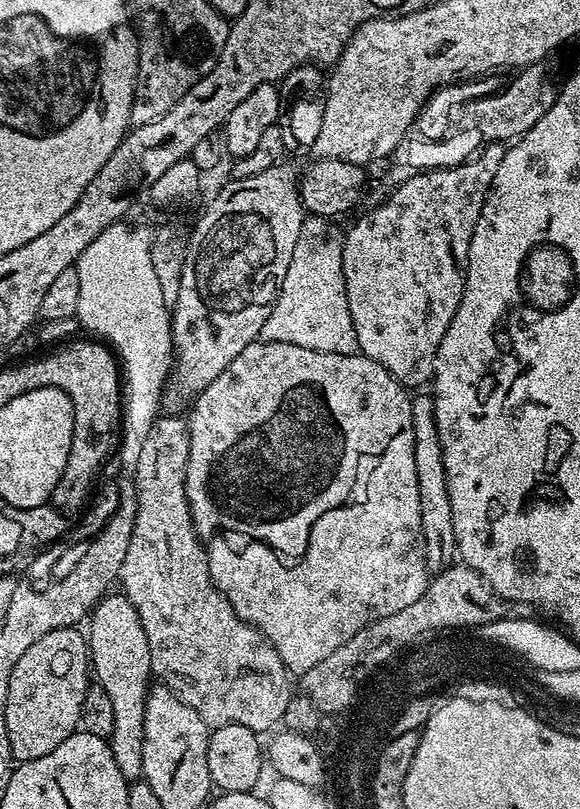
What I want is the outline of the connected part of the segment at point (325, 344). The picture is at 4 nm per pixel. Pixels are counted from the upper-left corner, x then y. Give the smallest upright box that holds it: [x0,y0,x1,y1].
[259,218,357,354]

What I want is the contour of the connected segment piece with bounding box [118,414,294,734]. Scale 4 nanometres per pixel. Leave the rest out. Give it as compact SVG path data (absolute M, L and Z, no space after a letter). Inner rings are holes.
M161 415L154 422L154 426L150 426L150 434L147 435L146 442L142 442L142 454L138 457L138 462L134 469L134 479L136 481L136 513L134 514L133 530L130 534L130 546L126 549L126 558L123 559L122 566L120 567L118 584L119 587L124 587L121 588L123 596L132 603L134 610L138 610L138 618L142 622L142 630L146 630L146 642L150 646L152 674L159 683L165 684L178 699L186 702L186 706L190 706L190 710L194 710L194 714L198 714L198 718L202 718L202 722L206 722L209 729L221 728L222 726L233 724L234 726L246 726L251 732L257 734L265 734L264 732L268 731L268 733L271 733L281 723L283 715L286 712L287 704L294 695L292 684L288 681L290 679L290 673L288 667L282 662L282 658L278 658L278 654L274 650L272 643L257 628L250 626L242 618L238 618L238 614L234 614L230 602L220 593L210 578L208 553L205 545L200 543L200 535L196 532L196 527L190 514L190 506L186 502L186 486L184 483L186 482L186 462L188 461L190 450L188 422L183 415L168 415L172 416Z

